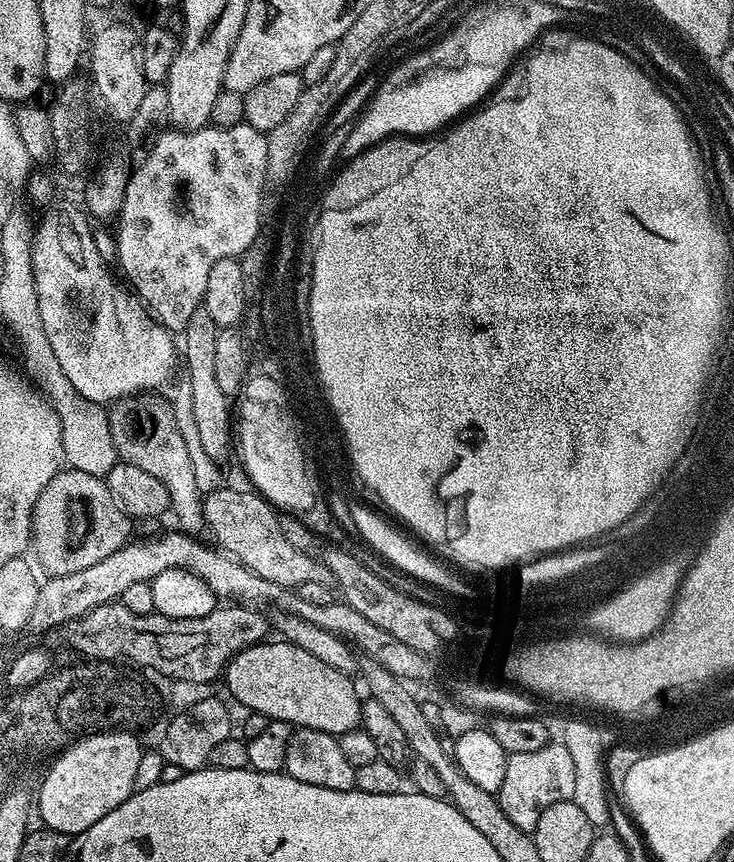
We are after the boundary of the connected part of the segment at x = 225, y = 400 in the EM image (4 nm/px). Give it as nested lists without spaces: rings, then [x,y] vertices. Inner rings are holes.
[[[202,306],[184,327],[182,339],[182,364],[188,367],[188,400],[192,403],[192,424],[196,427],[199,451],[205,452],[211,460],[223,462],[228,456],[228,447],[234,444],[234,412],[228,409],[230,398],[222,394],[218,378],[214,375],[214,342],[218,327]]]

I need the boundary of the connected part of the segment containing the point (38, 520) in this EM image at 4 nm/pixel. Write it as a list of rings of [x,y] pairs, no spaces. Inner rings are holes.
[[[61,470],[44,487],[32,507],[30,548],[33,553],[36,551],[35,563],[44,567],[48,576],[74,574],[74,570],[86,570],[86,566],[110,558],[110,554],[127,544],[128,524],[130,517],[114,506],[101,477]]]

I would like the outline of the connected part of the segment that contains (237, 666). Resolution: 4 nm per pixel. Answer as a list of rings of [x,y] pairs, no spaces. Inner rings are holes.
[[[268,643],[245,648],[228,664],[228,688],[238,703],[245,704],[245,709],[262,713],[265,718],[329,732],[337,738],[361,723],[362,700],[356,697],[353,677],[318,662],[314,654],[306,654],[297,644]]]

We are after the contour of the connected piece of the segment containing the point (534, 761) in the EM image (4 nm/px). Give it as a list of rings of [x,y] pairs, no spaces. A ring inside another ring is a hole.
[[[550,742],[542,750],[529,750],[526,754],[511,754],[506,762],[505,777],[498,799],[506,818],[518,826],[518,830],[533,833],[542,818],[542,810],[563,800],[571,800],[574,794],[574,763],[570,751],[561,742]]]

